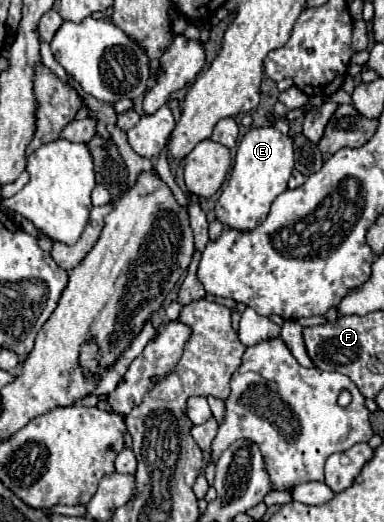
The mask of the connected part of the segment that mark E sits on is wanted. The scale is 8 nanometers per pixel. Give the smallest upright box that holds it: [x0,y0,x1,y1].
[215,127,295,231]

